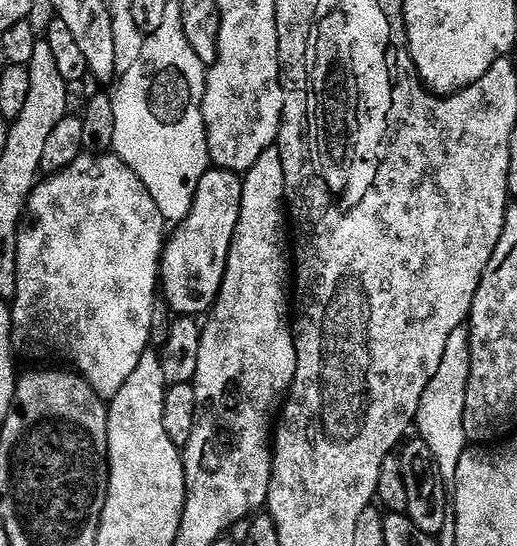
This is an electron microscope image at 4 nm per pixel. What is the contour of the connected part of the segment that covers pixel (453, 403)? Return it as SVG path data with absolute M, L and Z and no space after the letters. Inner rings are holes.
M462 326L455 329L451 337L447 337L447 349L443 349L443 361L439 361L439 369L435 372L435 377L431 377L431 385L427 385L415 416L416 434L425 442L427 449L431 449L437 467L443 473L456 472L459 457L463 457L467 446L463 429L463 405L467 397L468 380L469 333Z

